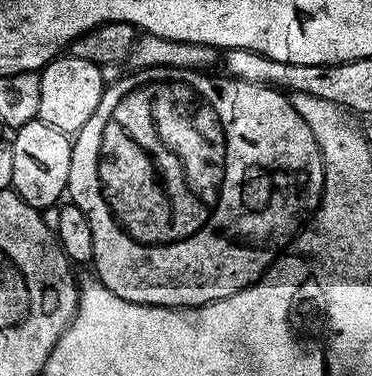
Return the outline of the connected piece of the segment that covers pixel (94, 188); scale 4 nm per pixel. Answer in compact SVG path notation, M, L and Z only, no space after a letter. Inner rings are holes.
M142 68L129 71L127 74L121 75L119 80L111 81L105 87L102 94L102 102L98 102L98 110L94 110L93 116L90 117L90 122L86 122L86 126L82 126L82 130L75 133L72 140L72 161L70 162L67 195L70 197L71 203L76 204L78 210L82 210L82 214L86 214L86 218L90 218L90 234L94 234L92 264L94 269L96 268L97 273L95 272L95 275L101 284L107 286L114 294L118 294L118 298L126 298L126 302L153 304L163 308L197 308L215 300L230 298L230 294L238 294L238 290L255 284L268 271L272 261L287 249L290 241L300 231L305 221L315 213L317 206L320 204L320 198L324 194L324 159L320 153L320 147L314 138L312 128L306 126L302 114L298 114L298 110L294 110L291 99L283 91L270 88L266 84L255 84L254 82L231 78L215 80L214 77L208 75L212 74L205 74L203 71L190 68Z

